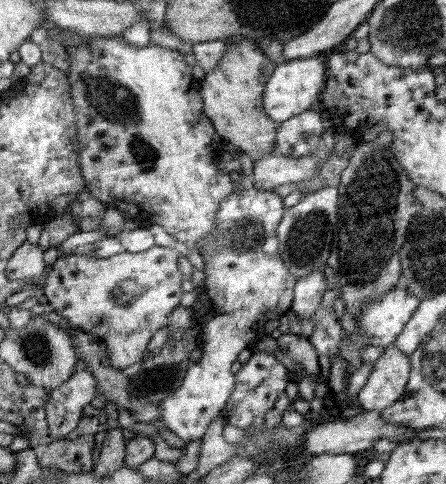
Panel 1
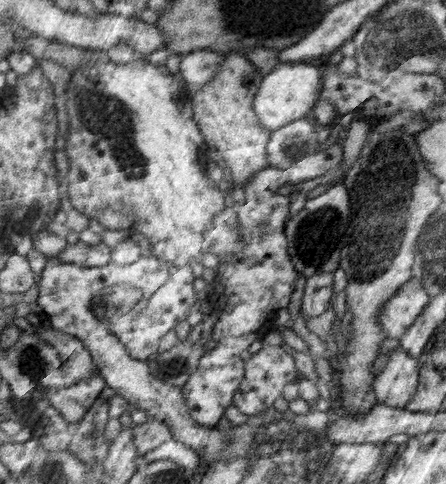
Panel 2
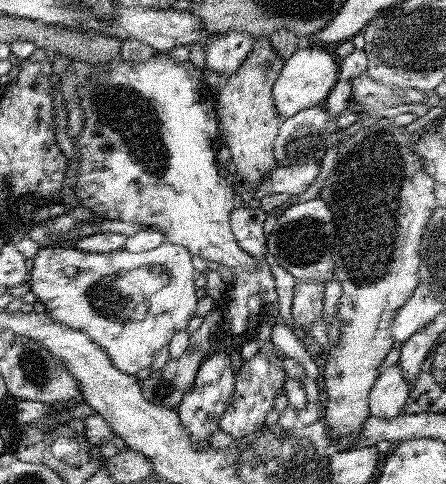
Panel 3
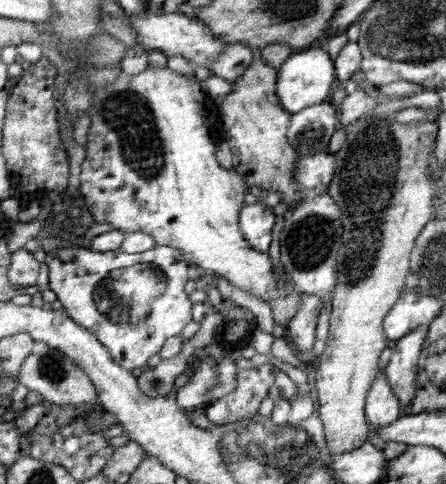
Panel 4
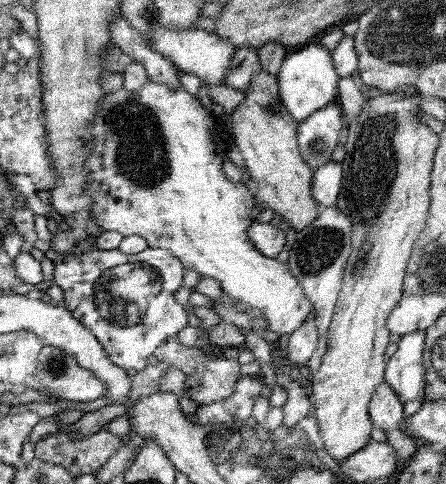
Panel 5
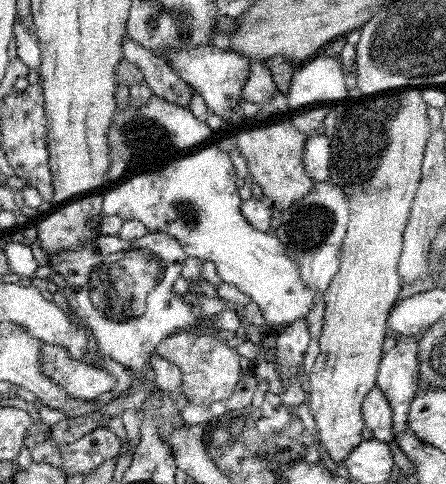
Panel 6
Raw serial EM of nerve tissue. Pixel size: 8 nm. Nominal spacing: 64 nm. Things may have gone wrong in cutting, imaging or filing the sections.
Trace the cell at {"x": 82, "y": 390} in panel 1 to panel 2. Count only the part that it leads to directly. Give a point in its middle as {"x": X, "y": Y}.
{"x": 76, "y": 401}

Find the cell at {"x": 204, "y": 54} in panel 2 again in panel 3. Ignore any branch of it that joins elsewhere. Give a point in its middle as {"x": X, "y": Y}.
{"x": 228, "y": 52}

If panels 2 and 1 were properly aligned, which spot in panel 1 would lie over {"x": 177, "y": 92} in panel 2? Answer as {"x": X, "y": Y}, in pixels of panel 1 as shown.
{"x": 193, "y": 82}

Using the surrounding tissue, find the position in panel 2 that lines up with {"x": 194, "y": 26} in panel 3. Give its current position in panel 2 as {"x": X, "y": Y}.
{"x": 171, "y": 40}

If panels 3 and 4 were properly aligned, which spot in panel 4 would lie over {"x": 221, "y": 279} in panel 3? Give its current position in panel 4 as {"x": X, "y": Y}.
{"x": 218, "y": 286}

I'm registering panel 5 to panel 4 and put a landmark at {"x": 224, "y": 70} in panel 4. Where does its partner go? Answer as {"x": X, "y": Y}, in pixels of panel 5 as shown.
{"x": 225, "y": 75}

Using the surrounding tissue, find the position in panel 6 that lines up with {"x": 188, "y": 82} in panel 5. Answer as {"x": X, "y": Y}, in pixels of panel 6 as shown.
{"x": 191, "y": 91}

